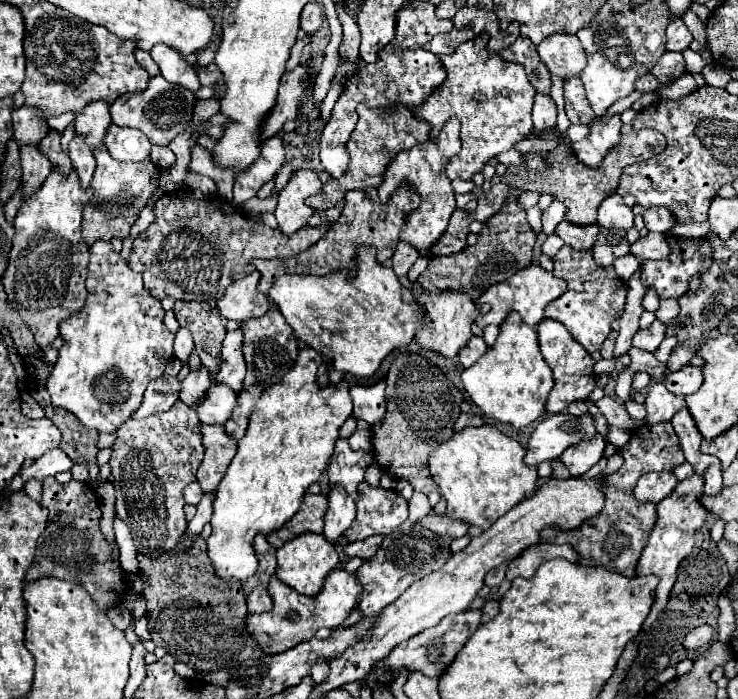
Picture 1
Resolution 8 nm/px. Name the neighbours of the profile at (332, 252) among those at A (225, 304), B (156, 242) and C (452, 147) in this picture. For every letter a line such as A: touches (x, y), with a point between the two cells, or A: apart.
A: touches (257, 284)
B: touches (275, 258)
C: touches (411, 213)

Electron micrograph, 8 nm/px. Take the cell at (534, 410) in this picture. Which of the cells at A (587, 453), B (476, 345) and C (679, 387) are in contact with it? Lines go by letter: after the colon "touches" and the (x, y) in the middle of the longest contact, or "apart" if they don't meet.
A: apart
B: touches (478, 359)
C: apart

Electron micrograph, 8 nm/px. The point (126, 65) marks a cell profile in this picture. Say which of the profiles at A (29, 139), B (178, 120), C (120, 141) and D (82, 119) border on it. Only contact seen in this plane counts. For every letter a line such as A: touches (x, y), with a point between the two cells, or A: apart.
A: touches (36, 111)
B: touches (132, 92)
C: apart
D: touches (94, 101)

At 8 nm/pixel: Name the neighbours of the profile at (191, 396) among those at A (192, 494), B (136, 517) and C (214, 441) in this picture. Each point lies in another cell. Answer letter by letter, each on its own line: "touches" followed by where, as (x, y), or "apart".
A: apart
B: touches (185, 404)
C: apart

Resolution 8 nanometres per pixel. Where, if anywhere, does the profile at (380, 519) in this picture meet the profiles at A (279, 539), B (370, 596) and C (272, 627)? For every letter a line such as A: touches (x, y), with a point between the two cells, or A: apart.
A: apart
B: touches (396, 528)
C: apart

